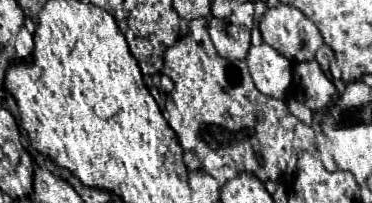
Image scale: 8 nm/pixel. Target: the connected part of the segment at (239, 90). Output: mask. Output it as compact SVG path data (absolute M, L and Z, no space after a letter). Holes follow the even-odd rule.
M194 18L188 26L190 32L164 50L162 70L174 84L164 106L164 116L176 132L180 146L194 152L204 170L220 184L242 172L250 172L262 182L276 180L290 160L290 140L298 118L290 114L284 100L264 96L256 90L244 60L224 60L214 52L206 18ZM226 86L234 86L230 96L244 108L242 118L228 114Z

